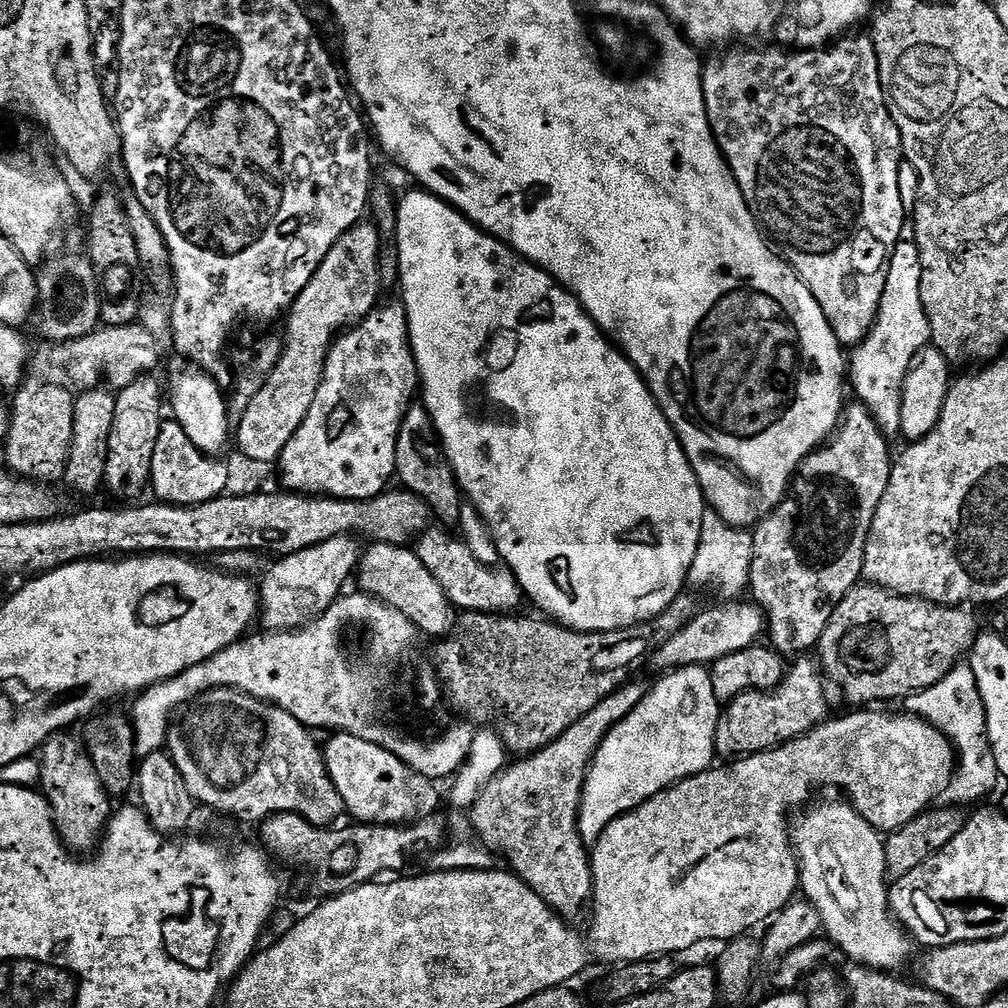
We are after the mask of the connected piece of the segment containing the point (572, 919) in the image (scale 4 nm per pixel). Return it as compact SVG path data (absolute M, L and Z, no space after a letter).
M633 678L621 688L616 688L614 694L602 698L590 714L582 714L570 730L566 730L554 742L550 742L541 748L539 752L525 755L517 764L509 763L476 795L472 803L470 815L472 815L472 828L481 844L493 853L502 855L508 859L507 867L515 875L519 876L525 884L531 886L534 894L546 902L556 915L567 920L569 925L579 925L579 920L589 915L592 903L592 861L586 841L580 836L580 790L584 782L584 774L593 753L597 751L601 741L610 734L612 727L622 718L629 716L646 698L650 687L649 681Z

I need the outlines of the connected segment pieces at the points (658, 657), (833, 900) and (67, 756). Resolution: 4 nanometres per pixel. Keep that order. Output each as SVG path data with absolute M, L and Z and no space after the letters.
M724 602L721 608L705 607L698 615L688 623L674 638L667 640L661 648L655 649L654 661L660 670L675 670L677 668L691 668L693 666L711 666L718 658L726 658L726 654L734 654L738 650L746 650L757 643L759 636L763 637L766 632L766 617L755 603L747 602Z
M828 800L817 808L800 816L790 828L792 851L796 854L800 874L799 891L803 899L809 900L818 910L823 931L849 956L849 961L863 964L866 968L879 968L891 973L900 970L912 956L914 941L888 907L889 881L886 879L885 858L882 836L877 829L871 828L856 813L851 804L840 800Z
M57 734L47 740L38 750L40 756L39 787L48 802L48 810L52 813L52 823L56 826L56 834L65 848L72 854L91 853L97 847L102 836L102 829L110 816L108 808L109 793L96 773L89 749L80 744L72 734Z

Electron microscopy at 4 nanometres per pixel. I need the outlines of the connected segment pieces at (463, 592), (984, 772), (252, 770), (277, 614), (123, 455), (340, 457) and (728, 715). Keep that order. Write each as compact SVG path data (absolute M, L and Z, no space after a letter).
M430 528L417 540L414 551L444 590L452 606L461 611L487 612L489 614L512 614L522 601L522 589L511 567L483 566L472 551L457 537L449 538L443 529Z
M968 662L957 664L950 670L950 674L946 674L946 678L942 678L942 682L907 697L907 704L907 711L911 715L920 717L933 729L939 730L946 740L948 738L956 744L960 752L956 770L952 776L950 774L947 777L943 789L943 792L945 791L943 801L952 806L965 806L964 804L968 802L984 797L995 786L996 780L999 781L1000 775L989 752L983 755L983 760L970 746L971 742L982 742L986 735L985 709L970 664Z
M209 688L200 693L191 704L183 709L184 717L177 719L168 729L168 739L166 741L166 752L170 757L176 772L180 775L180 780L184 783L184 789L197 805L205 804L208 808L213 808L216 812L225 812L228 816L233 816L236 820L245 820L253 826L259 825L268 819L269 816L276 816L279 812L297 812L303 820L309 820L317 826L332 826L337 823L336 812L344 812L344 803L338 794L332 779L328 776L328 771L324 765L321 745L316 744L316 740L311 731L305 728L298 718L294 718L286 710L279 708L277 704L270 704L266 700L259 700L245 692L239 692L236 688Z
M338 535L321 544L315 544L313 548L281 555L277 559L280 561L265 574L264 585L261 583L258 588L262 620L264 616L263 627L268 630L295 630L317 620L345 591L344 579L350 574L352 576L354 569L358 568L362 546L357 541L359 539L353 535Z
M155 375L140 376L130 386L119 389L115 393L114 426L110 426L110 442L108 443L108 461L104 484L120 502L136 502L150 488L152 478L152 459L154 446L158 443L158 434L162 417L166 412L166 404L160 401L160 384Z
M396 302L396 304L381 303L365 320L361 320L359 324L341 332L336 338L336 343L328 351L328 357L324 363L322 382L318 386L318 394L314 394L314 402L310 402L310 410L306 414L302 426L298 426L294 438L290 438L290 442L286 442L286 450L282 450L280 455L278 467L280 467L280 480L284 483L281 485L290 492L297 494L323 494L331 496L333 500L369 501L376 496L381 496L389 487L388 479L391 481L396 475L396 439L398 438L398 430L400 429L406 406L413 403L412 391L417 391L417 388L416 359L412 356L412 342L408 339L408 315L404 305L400 302Z
M800 658L795 661L796 664L787 669L784 673L784 681L781 682L779 690L773 690L771 692L747 692L742 694L738 698L727 701L726 707L723 709L720 721L716 727L716 754L720 758L743 758L745 756L753 756L755 752L769 752L772 748L779 748L781 744L788 744L792 740L796 740L799 736L804 736L812 728L818 727L818 725L823 724L825 720L829 719L830 712L828 712L828 692L824 689L824 684L826 685L826 677L817 661L804 660L808 658Z

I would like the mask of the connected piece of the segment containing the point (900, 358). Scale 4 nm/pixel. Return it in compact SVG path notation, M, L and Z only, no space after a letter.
M901 238L888 261L888 277L882 290L882 302L876 321L862 343L851 349L846 364L846 376L850 388L856 391L855 399L867 408L880 431L889 438L900 436L902 412L902 382L912 360L929 347L932 331L924 313L920 297L920 249L912 238Z

